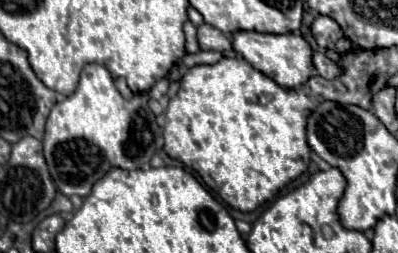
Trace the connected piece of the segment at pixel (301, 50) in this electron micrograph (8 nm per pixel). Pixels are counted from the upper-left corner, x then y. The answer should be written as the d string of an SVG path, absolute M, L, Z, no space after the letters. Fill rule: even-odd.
M237 30L233 32L233 50L239 52L251 66L267 74L283 88L297 88L309 76L313 76L311 46L303 36L297 34L261 34L261 32Z

